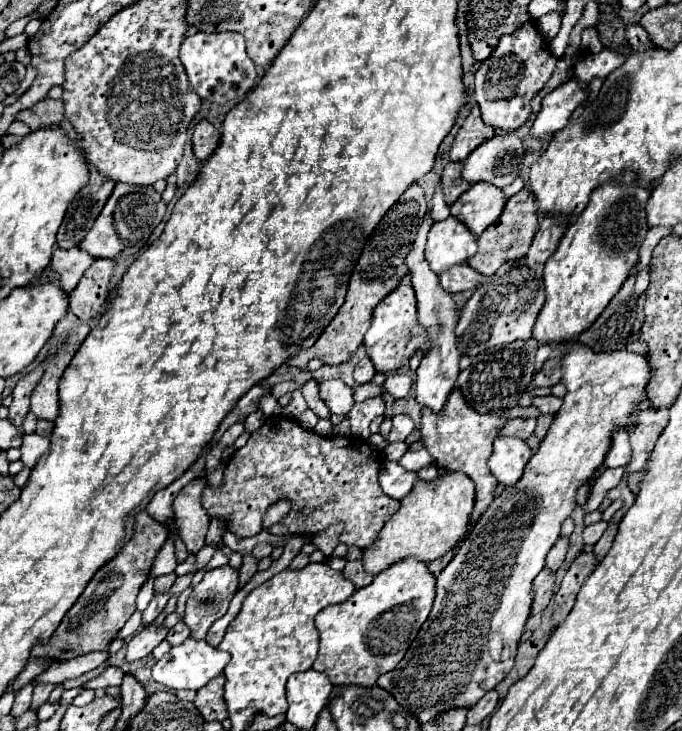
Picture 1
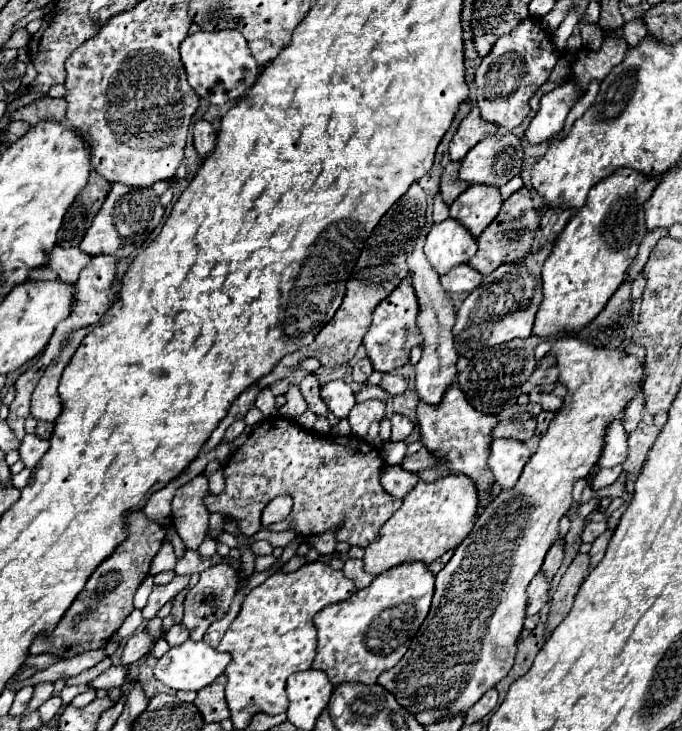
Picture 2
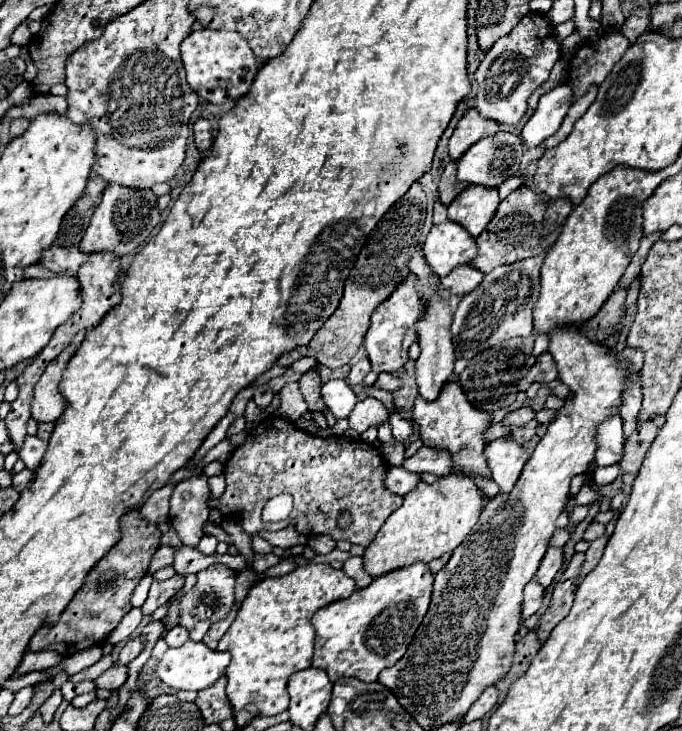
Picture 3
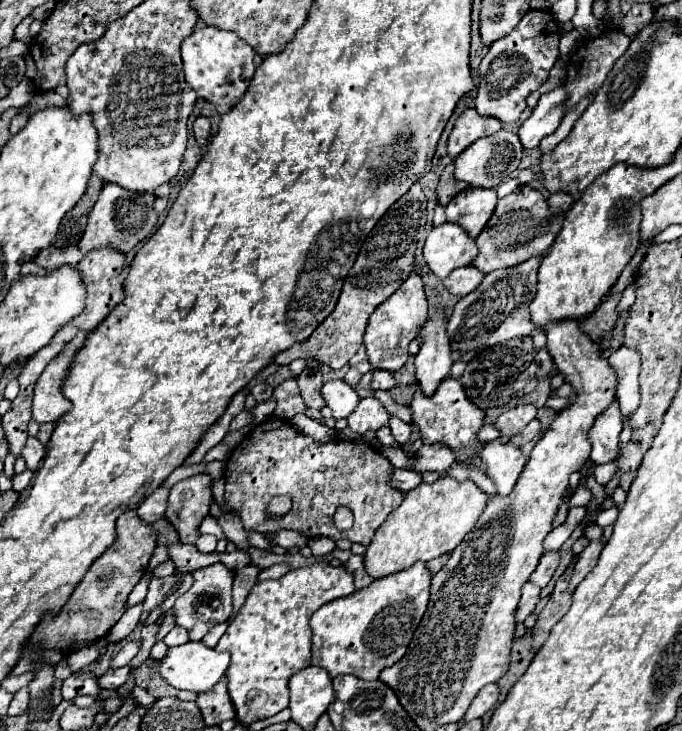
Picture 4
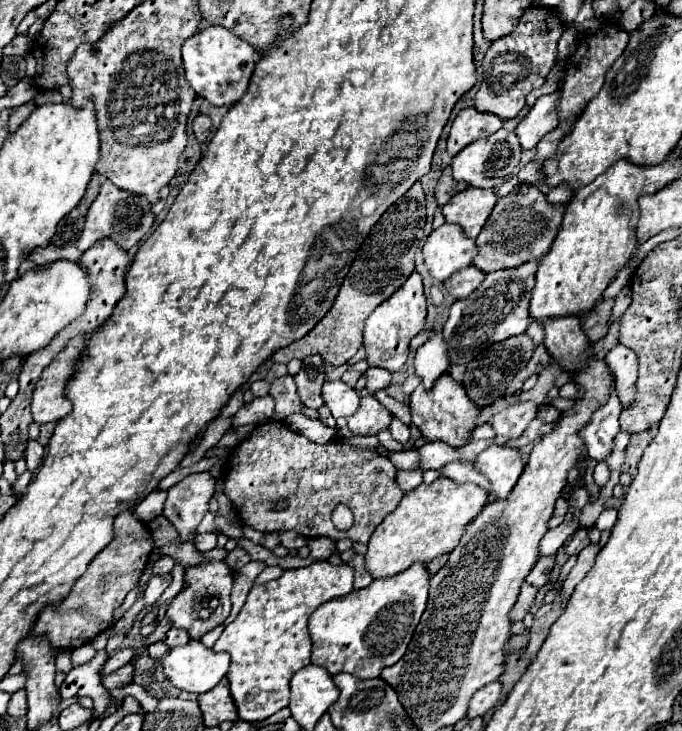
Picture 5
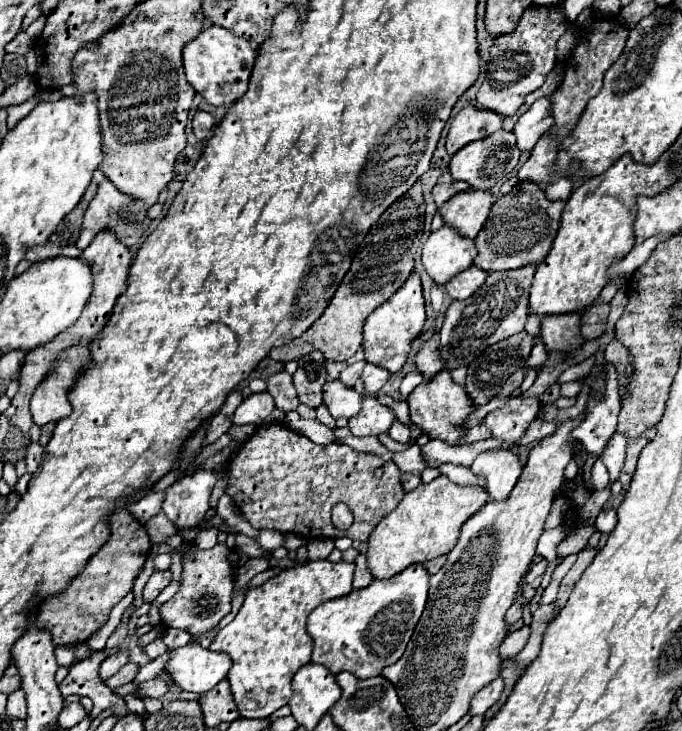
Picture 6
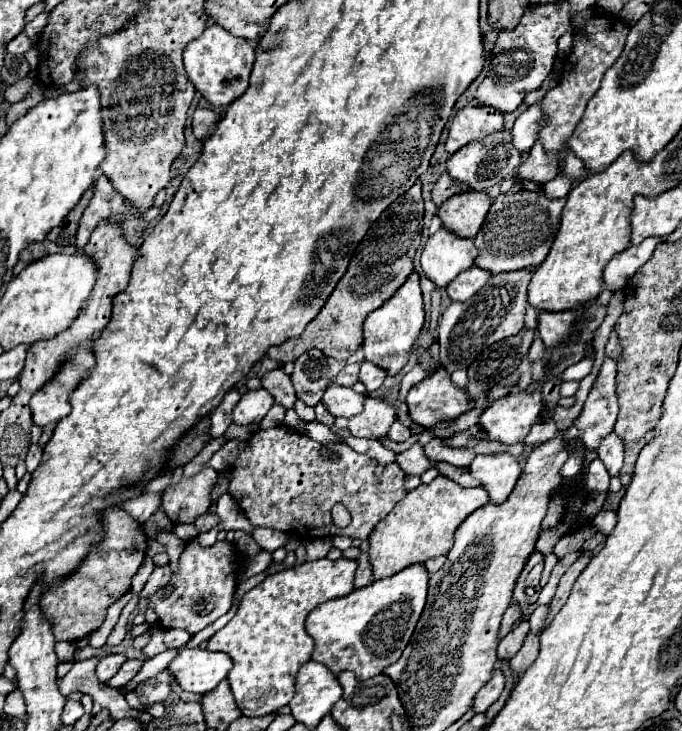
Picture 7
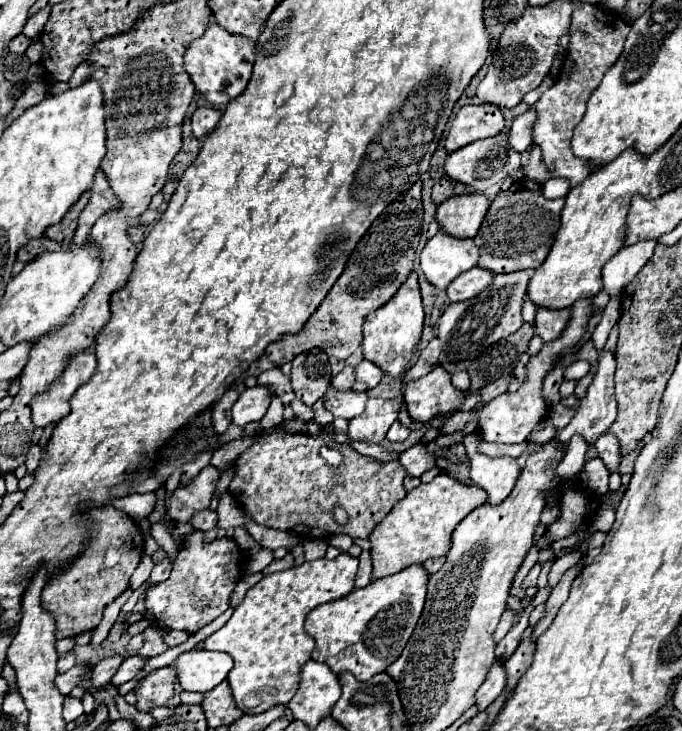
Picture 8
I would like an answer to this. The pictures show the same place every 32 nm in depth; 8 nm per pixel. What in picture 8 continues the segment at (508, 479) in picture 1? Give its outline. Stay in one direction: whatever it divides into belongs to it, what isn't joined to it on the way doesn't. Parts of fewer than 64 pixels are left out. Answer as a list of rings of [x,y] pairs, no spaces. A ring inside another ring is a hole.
[[[474,454],[470,460],[470,478],[474,480],[476,486],[480,486],[482,490],[488,492],[488,504],[500,504],[506,500],[506,496],[512,492],[516,480],[520,474],[520,464],[516,458],[510,456],[484,456],[484,454]]]

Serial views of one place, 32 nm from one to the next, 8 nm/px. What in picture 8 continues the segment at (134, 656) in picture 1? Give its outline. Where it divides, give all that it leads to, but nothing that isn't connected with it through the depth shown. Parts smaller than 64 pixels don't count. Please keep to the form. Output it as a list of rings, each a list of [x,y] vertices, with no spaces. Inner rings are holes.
[[[120,654],[100,660],[100,662],[94,666],[94,672],[92,672],[94,686],[96,686],[96,688],[106,686],[106,684],[110,682],[110,678],[116,674],[116,670],[120,668],[120,664],[122,664],[122,662],[124,662],[124,656],[120,656]]]

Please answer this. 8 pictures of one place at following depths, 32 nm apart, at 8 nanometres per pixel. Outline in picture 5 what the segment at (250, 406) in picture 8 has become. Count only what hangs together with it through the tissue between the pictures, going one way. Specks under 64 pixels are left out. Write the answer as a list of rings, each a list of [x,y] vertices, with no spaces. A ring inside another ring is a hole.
[[[254,398],[250,404],[244,404],[238,414],[232,420],[232,428],[240,428],[246,424],[262,424],[264,420],[270,420],[274,414],[274,402],[272,398]]]

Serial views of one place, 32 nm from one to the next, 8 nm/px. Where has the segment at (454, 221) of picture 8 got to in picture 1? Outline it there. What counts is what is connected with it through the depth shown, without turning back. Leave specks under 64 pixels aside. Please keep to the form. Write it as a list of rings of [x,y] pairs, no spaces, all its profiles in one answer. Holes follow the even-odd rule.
[[[478,182],[470,186],[460,200],[450,208],[452,216],[464,222],[474,236],[480,236],[490,224],[494,224],[506,206],[506,196],[500,188],[488,182]]]

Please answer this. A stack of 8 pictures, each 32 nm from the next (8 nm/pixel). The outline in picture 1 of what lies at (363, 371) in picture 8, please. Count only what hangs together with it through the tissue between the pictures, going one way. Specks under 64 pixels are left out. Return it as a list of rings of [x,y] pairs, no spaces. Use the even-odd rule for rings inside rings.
[[[390,374],[390,376],[386,378],[386,382],[384,382],[384,390],[386,390],[392,398],[400,400],[400,398],[406,398],[406,396],[410,394],[412,382],[414,382],[414,380],[412,380],[410,374]]]

